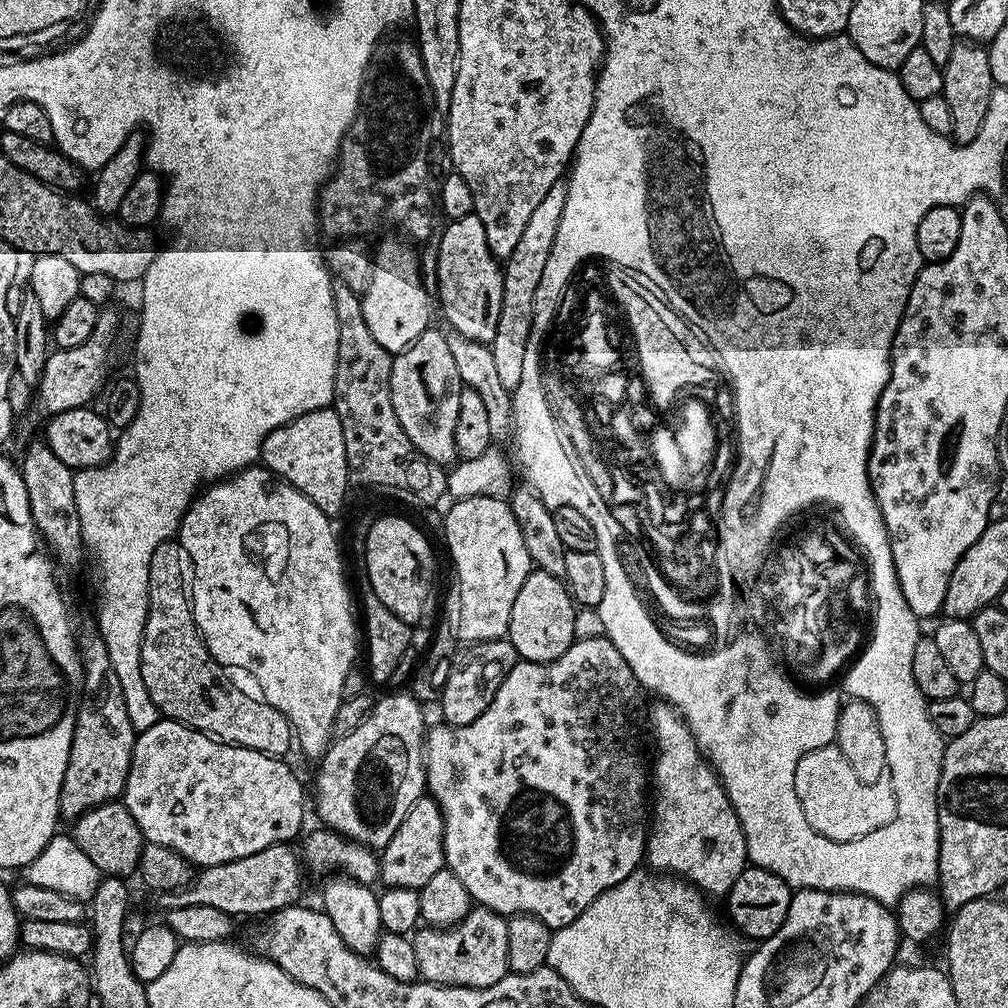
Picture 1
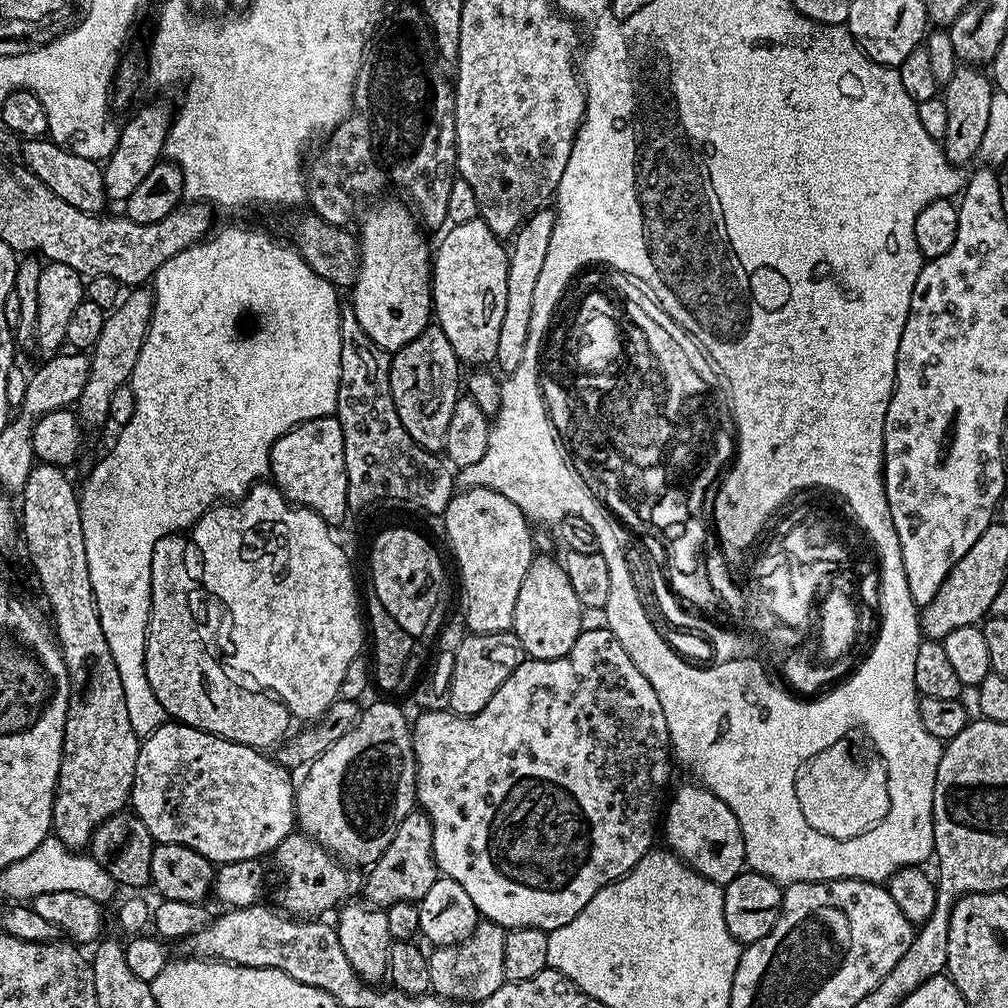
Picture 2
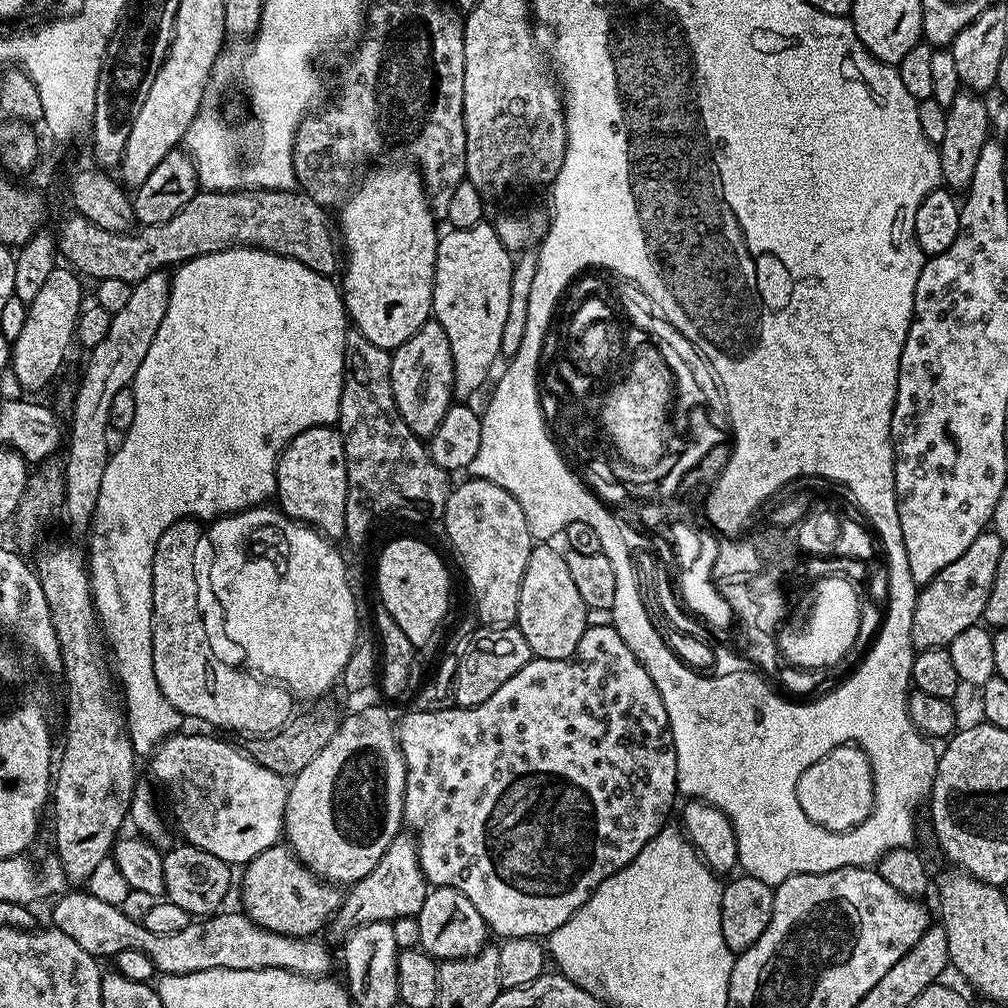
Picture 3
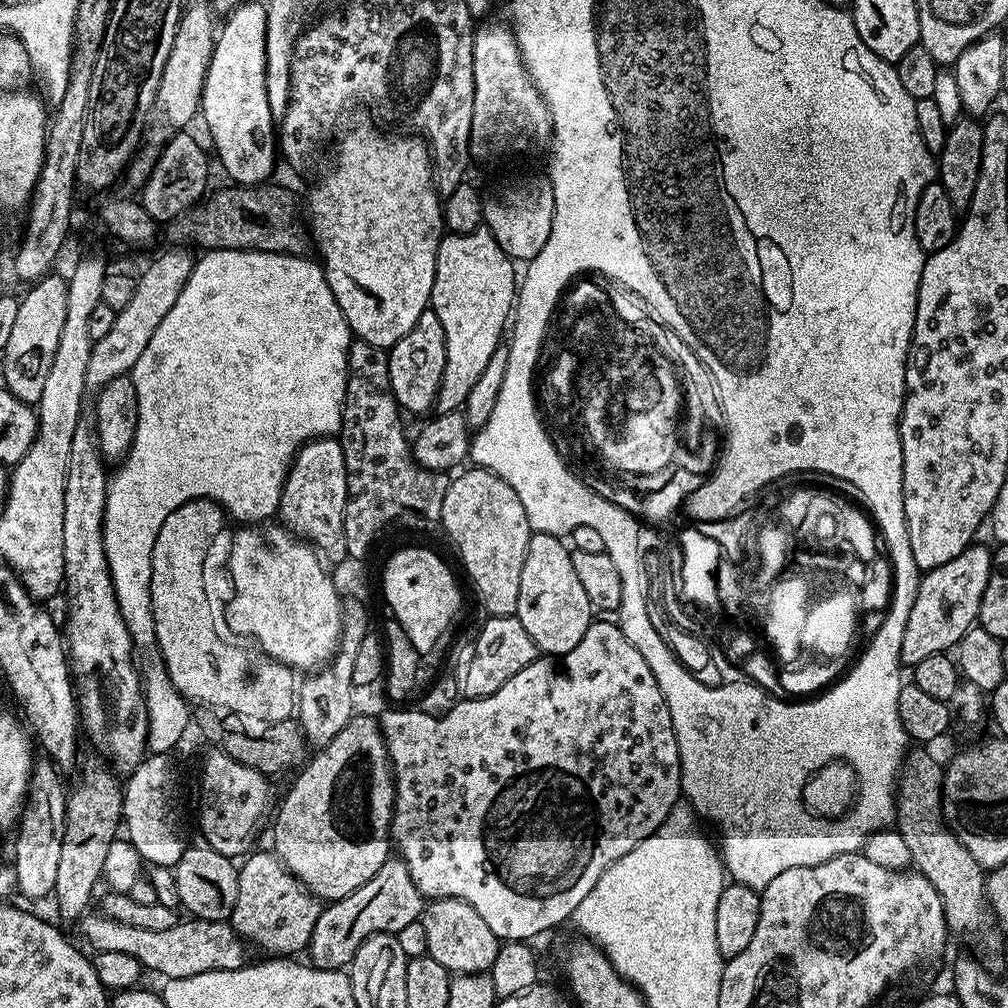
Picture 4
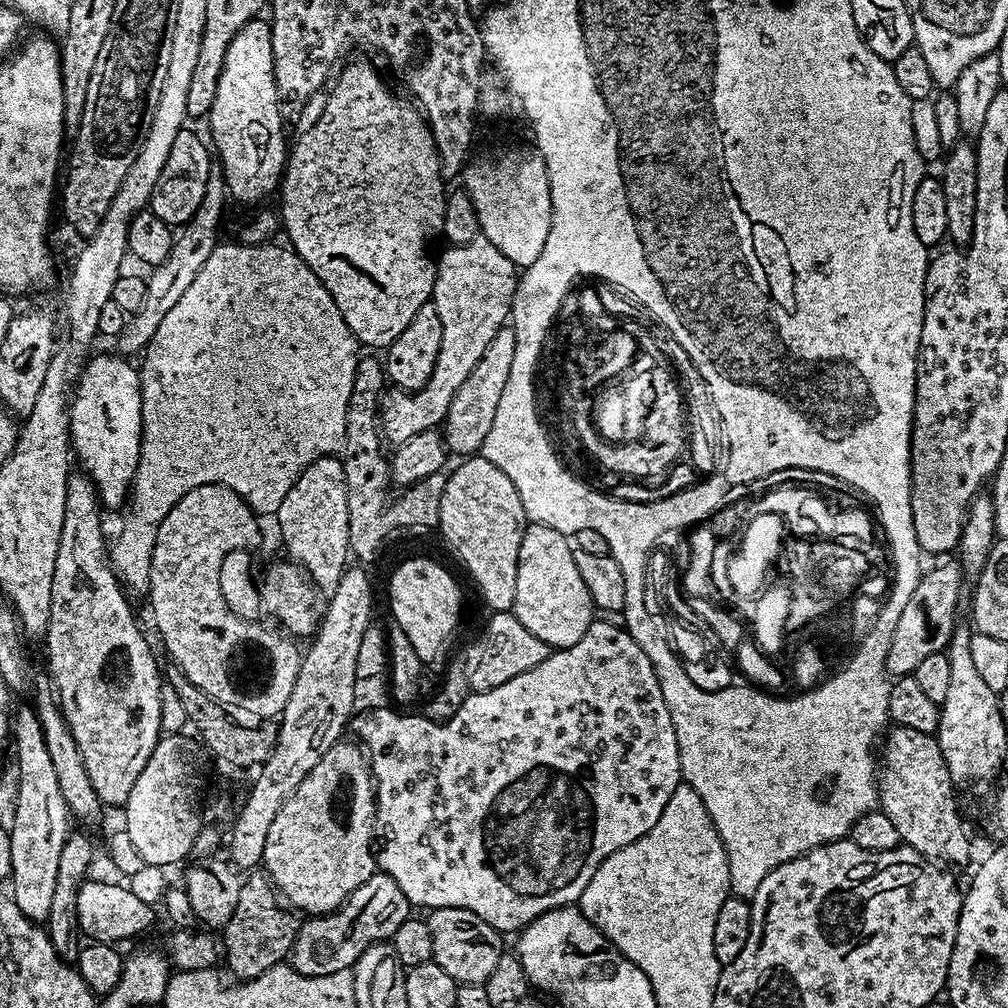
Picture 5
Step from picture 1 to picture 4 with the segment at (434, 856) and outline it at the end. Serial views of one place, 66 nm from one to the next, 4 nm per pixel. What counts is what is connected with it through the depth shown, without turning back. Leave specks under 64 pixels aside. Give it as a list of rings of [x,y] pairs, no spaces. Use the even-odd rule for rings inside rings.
[[[389,858],[358,890],[354,890],[346,898],[333,900],[321,907],[318,922],[314,922],[314,932],[306,949],[307,959],[312,967],[322,970],[344,970],[349,967],[362,942],[379,932],[398,933],[402,926],[410,926],[410,922],[420,920],[424,915],[425,896],[414,886],[410,878],[407,864],[399,858]]]

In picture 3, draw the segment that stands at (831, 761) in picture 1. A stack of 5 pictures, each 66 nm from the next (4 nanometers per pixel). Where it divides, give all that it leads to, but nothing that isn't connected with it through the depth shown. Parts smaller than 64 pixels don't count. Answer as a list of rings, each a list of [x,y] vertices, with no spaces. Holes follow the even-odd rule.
[[[856,745],[836,747],[799,776],[796,797],[802,812],[831,832],[856,828],[875,808],[873,774],[868,755]]]

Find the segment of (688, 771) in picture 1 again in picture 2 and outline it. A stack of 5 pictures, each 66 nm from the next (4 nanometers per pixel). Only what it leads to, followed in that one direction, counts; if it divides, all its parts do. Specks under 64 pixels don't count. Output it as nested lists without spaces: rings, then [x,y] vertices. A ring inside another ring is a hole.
[[[699,783],[684,784],[671,796],[663,813],[662,840],[685,864],[699,872],[705,880],[713,880],[721,886],[732,881],[745,867],[744,835],[734,818],[734,810]]]

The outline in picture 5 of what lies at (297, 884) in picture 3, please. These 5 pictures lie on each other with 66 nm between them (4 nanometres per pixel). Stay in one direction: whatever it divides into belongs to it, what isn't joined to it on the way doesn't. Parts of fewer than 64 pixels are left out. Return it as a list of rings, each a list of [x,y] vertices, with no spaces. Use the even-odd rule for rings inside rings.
[[[248,874],[241,879],[234,914],[230,914],[230,922],[226,922],[222,930],[223,963],[228,963],[229,970],[240,982],[258,978],[275,964],[285,963],[294,946],[298,927],[297,913],[285,907],[267,875],[252,875],[256,874]]]

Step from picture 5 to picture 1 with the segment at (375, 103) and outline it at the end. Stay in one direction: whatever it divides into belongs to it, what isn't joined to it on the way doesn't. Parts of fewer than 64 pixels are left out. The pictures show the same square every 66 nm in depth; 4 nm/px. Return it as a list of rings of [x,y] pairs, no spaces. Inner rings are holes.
[[[407,239],[384,240],[375,245],[372,257],[372,273],[366,290],[360,296],[362,314],[366,317],[366,326],[370,326],[370,334],[378,338],[378,346],[382,346],[393,354],[401,352],[418,334],[430,327],[428,320],[434,312],[434,304],[428,301],[429,289],[425,288],[420,277],[420,257],[417,249]]]

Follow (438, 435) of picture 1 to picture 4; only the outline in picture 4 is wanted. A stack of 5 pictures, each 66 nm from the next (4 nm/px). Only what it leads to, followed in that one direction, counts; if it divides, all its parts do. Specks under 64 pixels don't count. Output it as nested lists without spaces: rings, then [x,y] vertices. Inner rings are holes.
[[[431,310],[423,312],[418,322],[414,322],[414,326],[398,338],[396,345],[387,349],[387,353],[390,386],[397,405],[405,413],[431,413],[446,370],[446,330],[442,330],[438,314]]]

